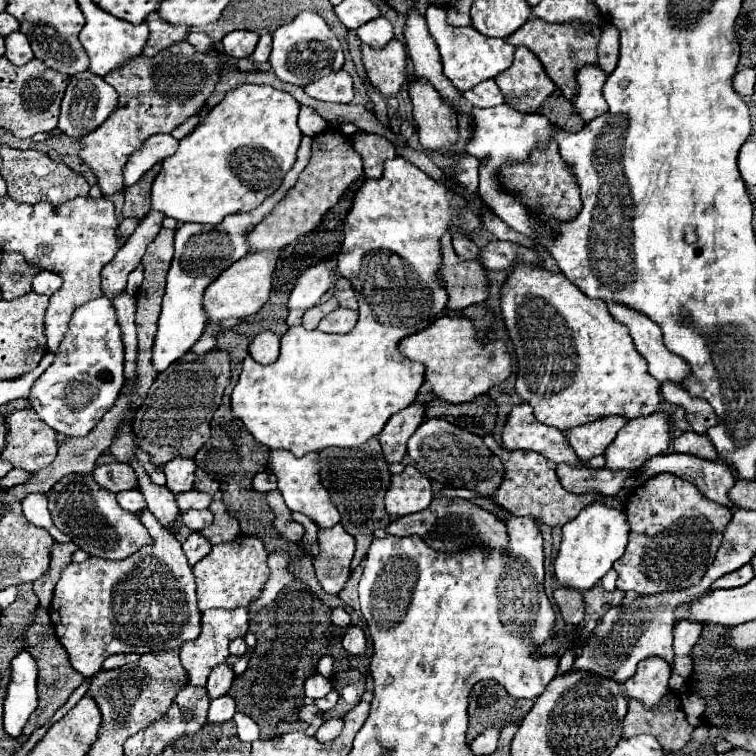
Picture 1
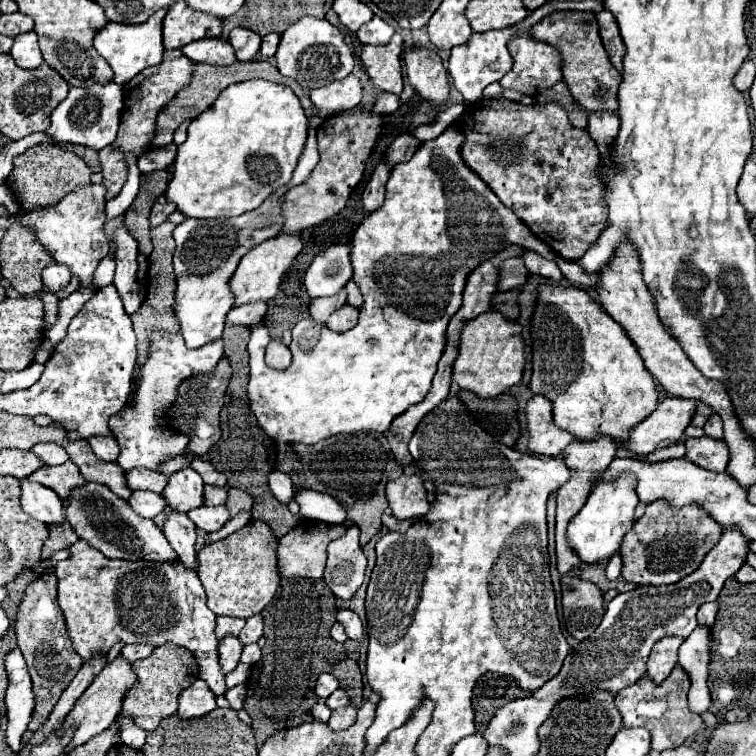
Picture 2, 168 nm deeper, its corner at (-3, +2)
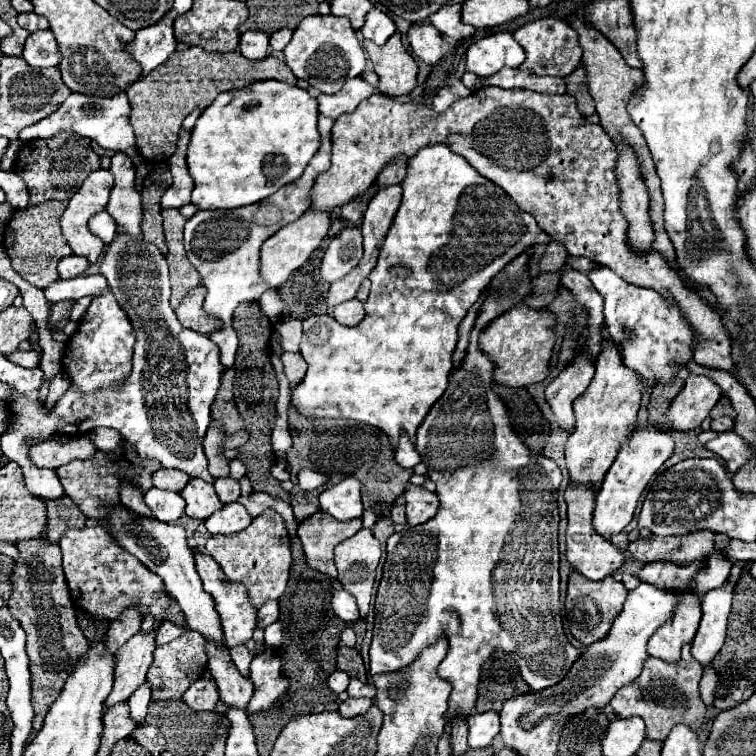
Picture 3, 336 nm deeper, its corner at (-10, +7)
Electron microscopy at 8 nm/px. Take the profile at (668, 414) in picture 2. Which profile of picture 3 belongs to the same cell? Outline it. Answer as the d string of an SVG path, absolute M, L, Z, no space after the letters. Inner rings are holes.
M689 374L683 390L669 408L671 430L695 430L719 402L721 392L709 376Z

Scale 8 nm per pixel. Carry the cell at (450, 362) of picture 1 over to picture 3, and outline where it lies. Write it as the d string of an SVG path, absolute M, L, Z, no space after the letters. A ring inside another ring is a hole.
M517 304L503 316L491 322L479 338L481 350L491 356L495 362L493 378L497 384L523 388L529 384L543 382L549 374L549 360L553 354L553 346L557 342L555 334L555 314L549 310L535 310L527 304Z

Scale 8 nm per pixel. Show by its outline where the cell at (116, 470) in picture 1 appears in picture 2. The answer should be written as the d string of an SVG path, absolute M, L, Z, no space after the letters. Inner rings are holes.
M130 469L126 471L126 481L130 489L146 489L154 493L162 493L168 479L152 469Z

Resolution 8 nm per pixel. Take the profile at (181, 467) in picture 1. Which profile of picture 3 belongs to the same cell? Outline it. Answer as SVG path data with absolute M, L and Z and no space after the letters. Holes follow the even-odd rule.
M199 478L189 480L189 484L181 490L181 496L187 502L185 514L195 520L207 520L207 516L211 516L213 512L223 508L221 500L215 494L213 484L199 480Z

